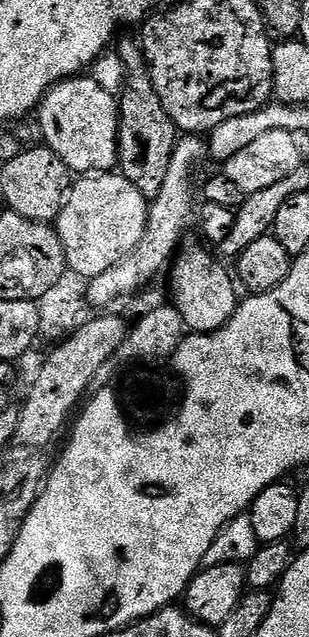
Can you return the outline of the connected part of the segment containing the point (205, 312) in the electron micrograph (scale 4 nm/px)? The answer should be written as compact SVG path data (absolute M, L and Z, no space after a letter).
M192 251L188 255L188 264L185 267L171 268L173 269L171 302L185 319L187 326L196 333L217 331L219 327L224 327L238 306L237 284L229 268L227 271L223 267L225 264L215 254L213 255L207 255L204 251Z

